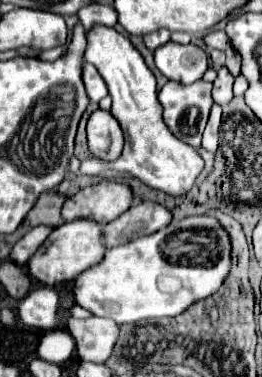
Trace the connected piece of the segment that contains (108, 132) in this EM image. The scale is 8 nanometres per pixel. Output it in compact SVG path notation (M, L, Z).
M94 111L88 119L88 147L100 157L114 161L122 153L124 133L110 111Z

